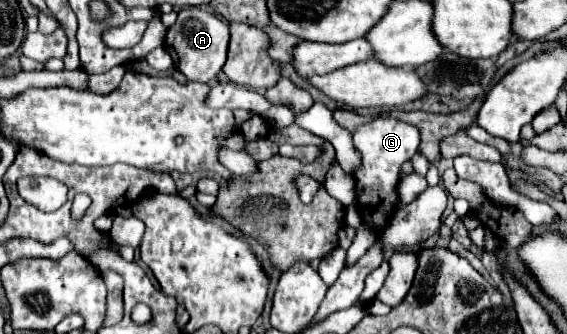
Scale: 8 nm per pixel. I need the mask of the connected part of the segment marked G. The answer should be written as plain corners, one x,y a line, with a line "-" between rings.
378,117
354,133
354,145
362,153
362,167
354,171
356,179
356,191
358,191
358,203
362,219
374,227
384,227
394,211
394,205
398,201
396,197
396,185
400,179
400,165
408,161
420,143
420,133
414,129
414,125
408,125
404,121
392,119
392,117

